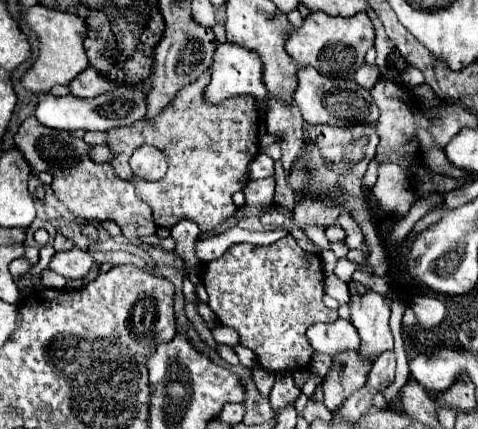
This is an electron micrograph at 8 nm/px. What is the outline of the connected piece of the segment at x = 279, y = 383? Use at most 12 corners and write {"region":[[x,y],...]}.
{"region":[[290,372],[276,374],[269,402],[276,412],[296,402],[300,388]]}

